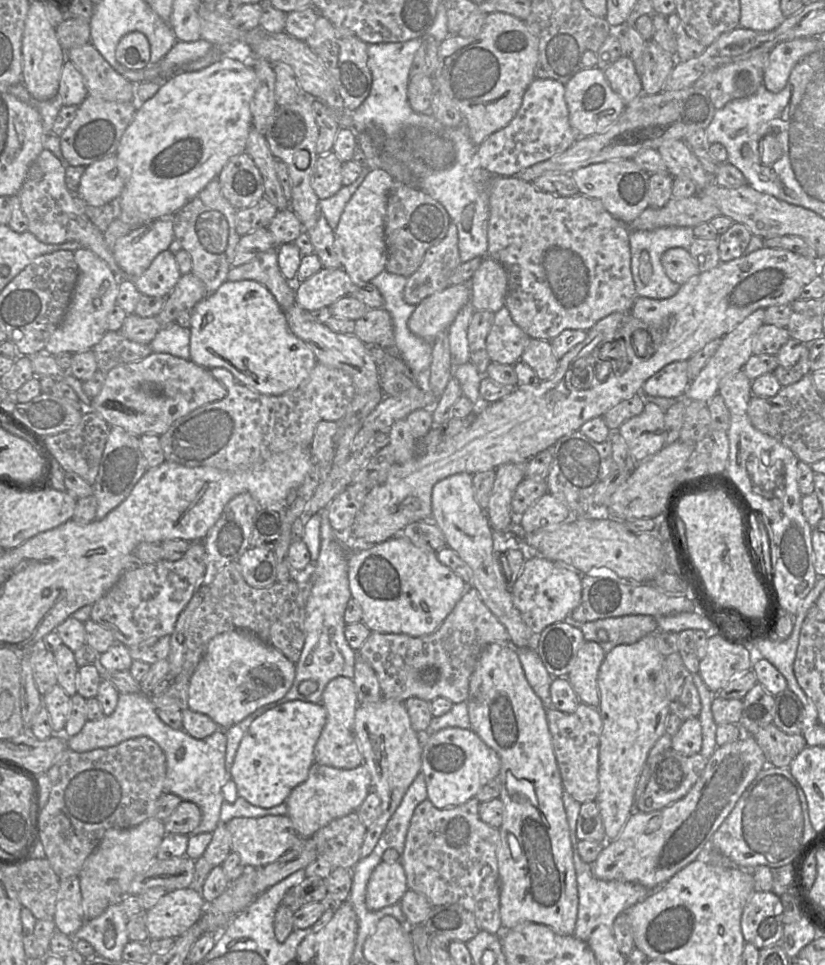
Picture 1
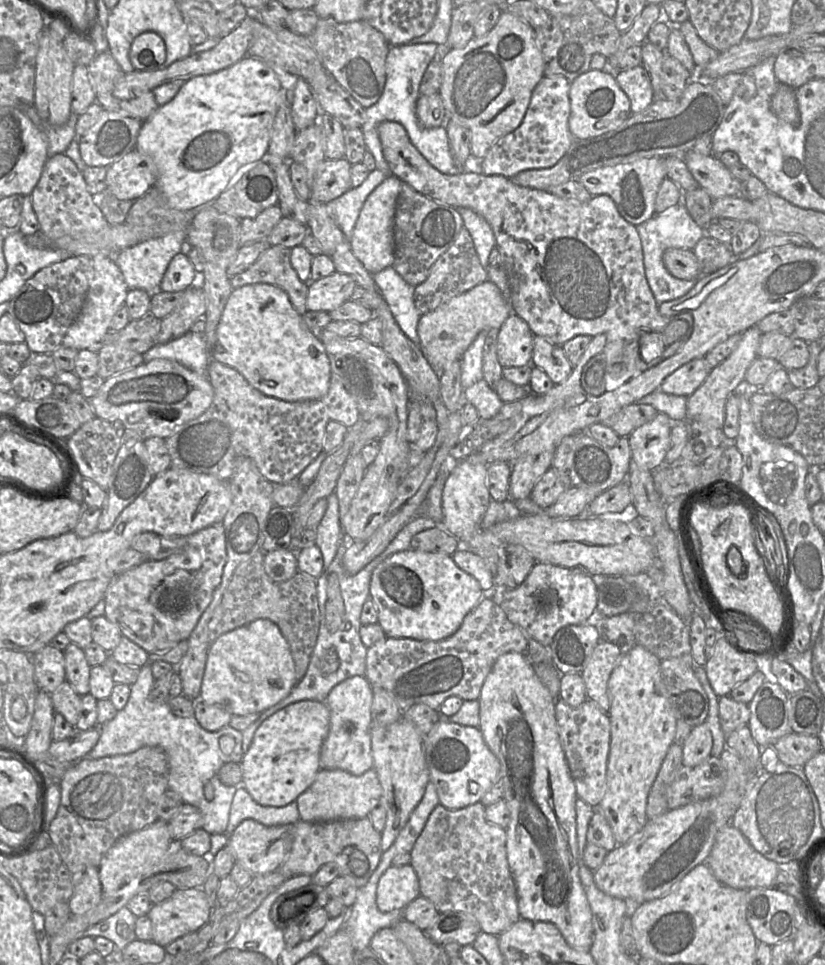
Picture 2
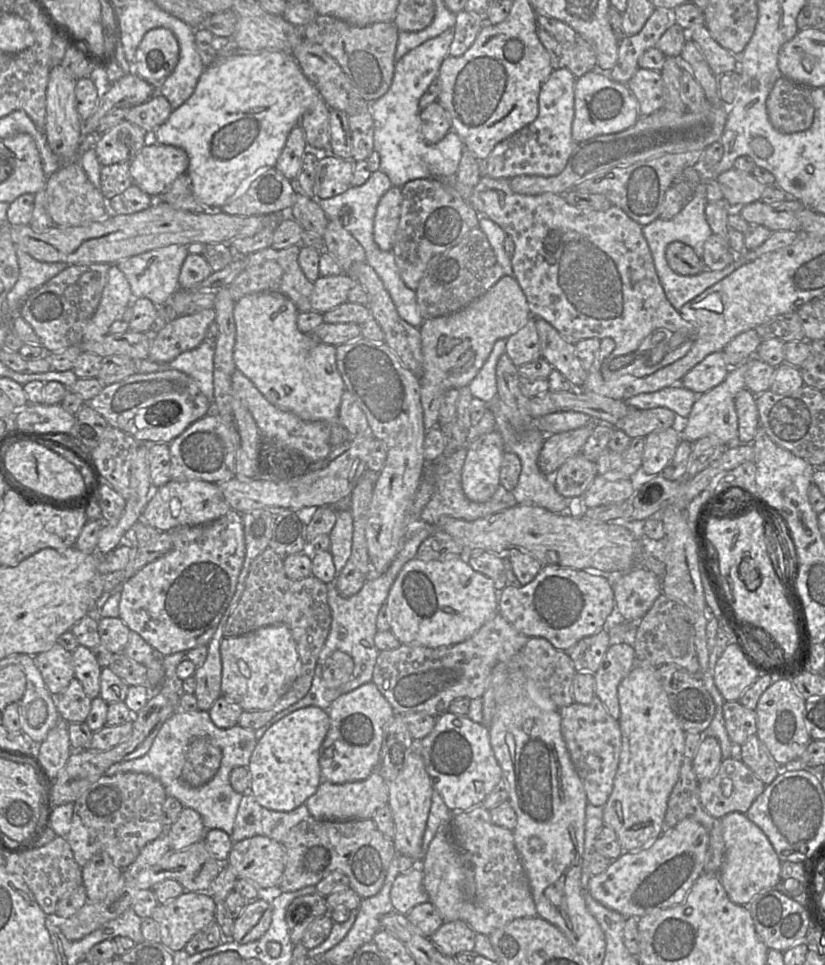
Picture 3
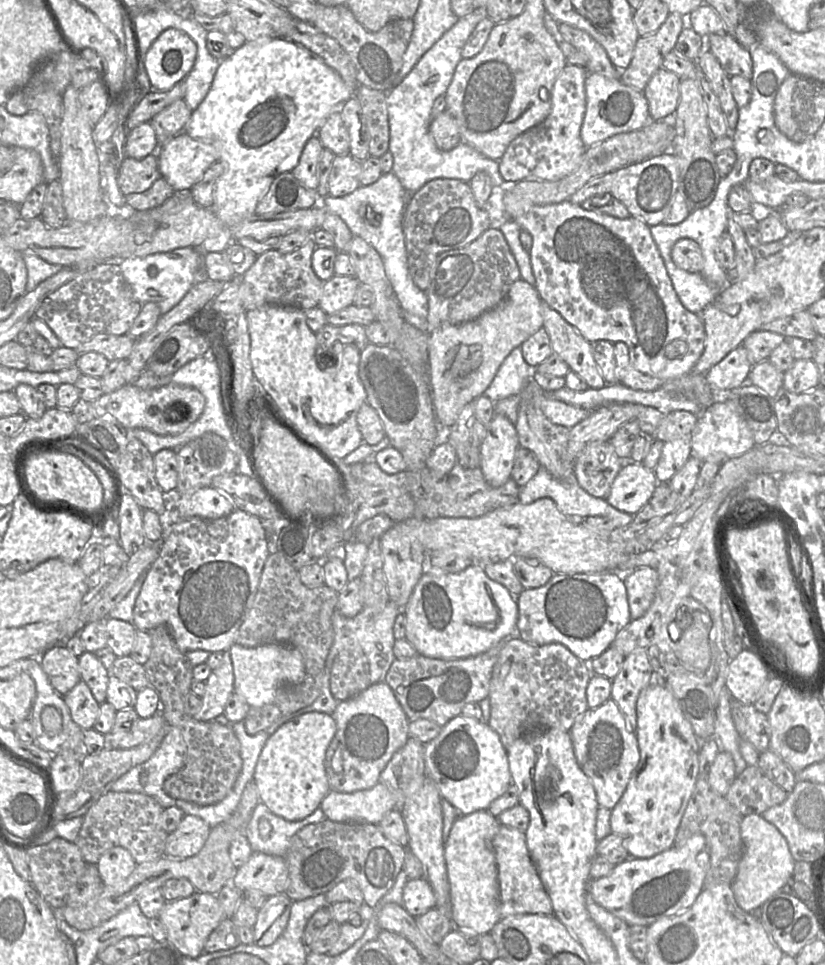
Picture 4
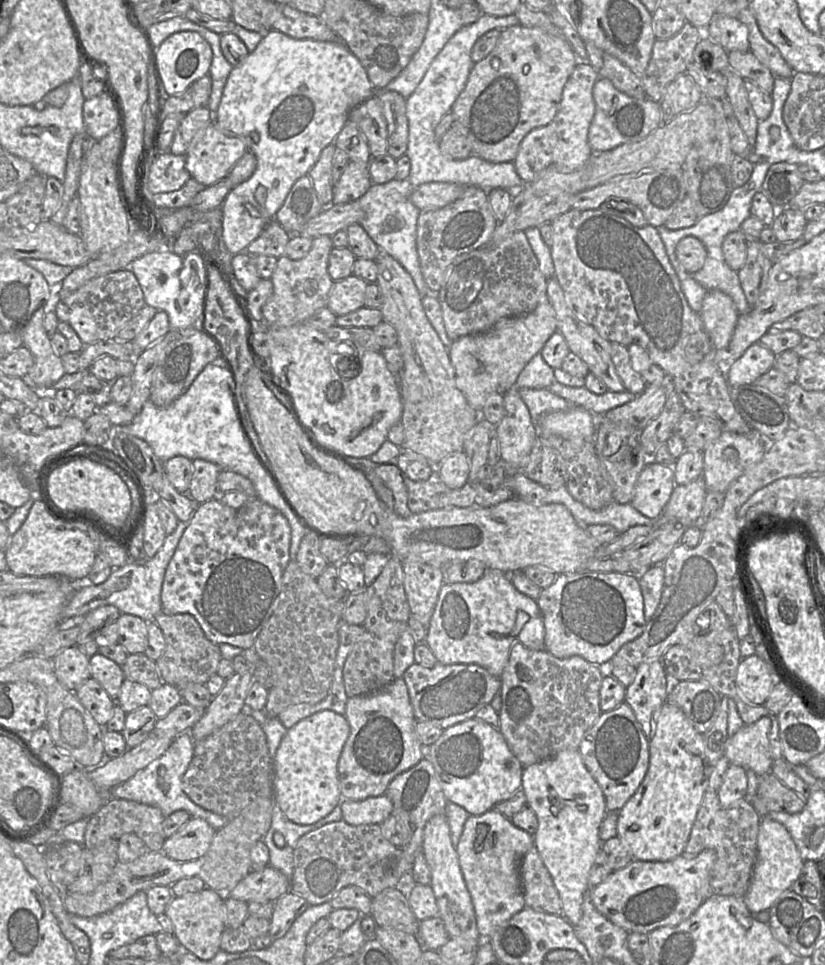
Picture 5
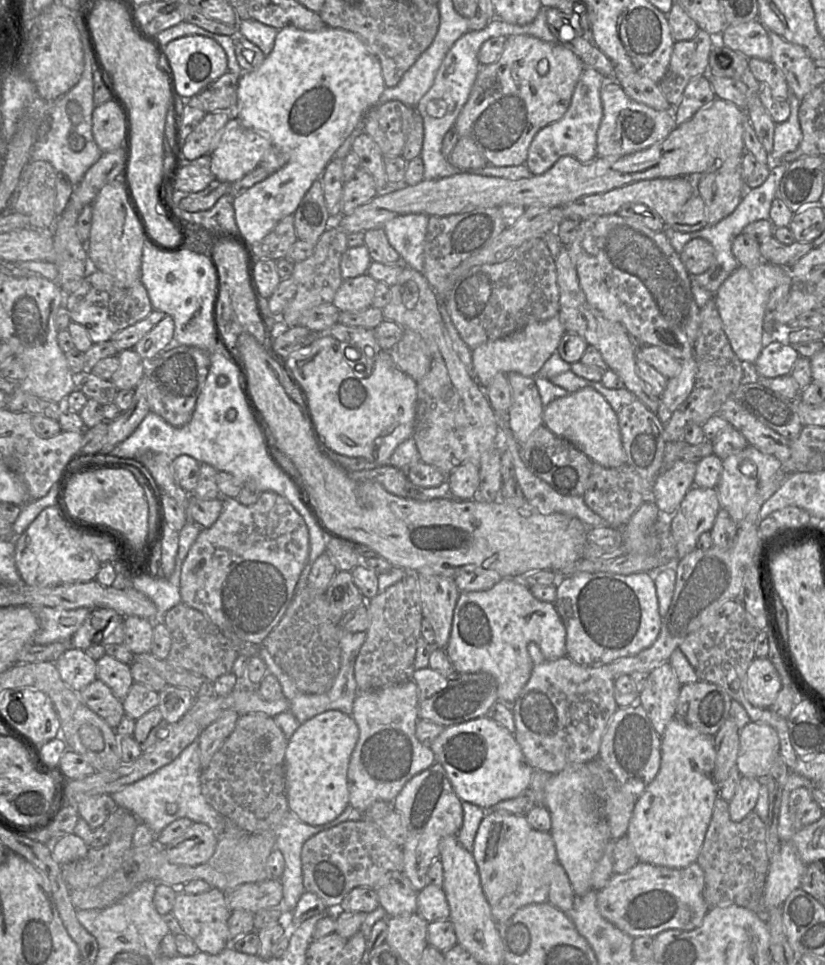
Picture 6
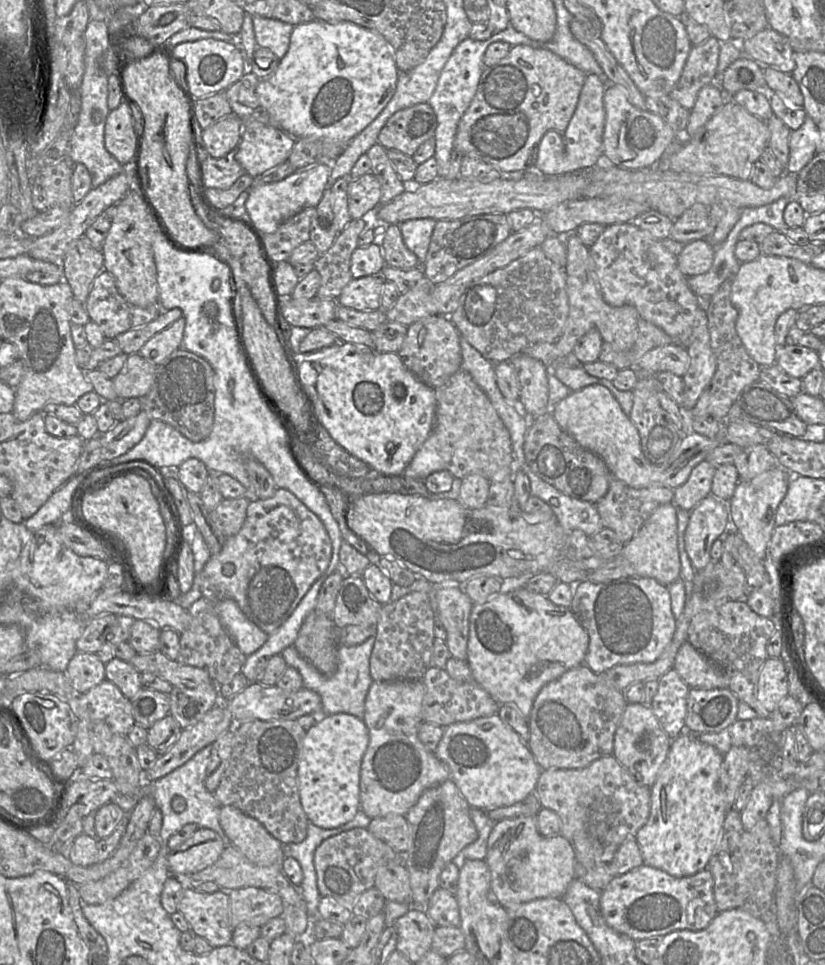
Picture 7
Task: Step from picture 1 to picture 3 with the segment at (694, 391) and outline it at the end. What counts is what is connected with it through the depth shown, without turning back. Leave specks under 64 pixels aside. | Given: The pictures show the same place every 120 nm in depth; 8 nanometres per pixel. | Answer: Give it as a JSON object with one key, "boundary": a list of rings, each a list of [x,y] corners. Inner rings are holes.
{"boundary":[[[747,363],[730,367],[723,382],[698,396],[685,420],[685,428],[682,433],[684,439],[695,442],[703,437],[716,437],[727,446],[741,444],[738,443],[738,416],[735,409],[735,398],[737,393],[746,387],[746,371]]]}

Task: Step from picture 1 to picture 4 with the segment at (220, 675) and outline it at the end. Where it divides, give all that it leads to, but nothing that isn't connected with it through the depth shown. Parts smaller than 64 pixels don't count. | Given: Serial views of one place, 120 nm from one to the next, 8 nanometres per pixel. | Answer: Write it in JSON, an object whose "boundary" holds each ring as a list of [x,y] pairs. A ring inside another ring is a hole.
{"boundary":[[[238,643],[229,648],[234,673],[234,694],[243,697],[250,707],[273,703],[282,688],[299,684],[305,677],[301,652],[290,644],[268,643],[245,647]]]}

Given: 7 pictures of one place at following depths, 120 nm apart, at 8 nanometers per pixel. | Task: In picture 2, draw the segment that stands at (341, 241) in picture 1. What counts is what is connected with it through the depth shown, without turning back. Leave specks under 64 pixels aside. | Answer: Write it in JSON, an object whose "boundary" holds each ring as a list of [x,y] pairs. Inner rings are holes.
{"boundary":[[[387,175],[365,200],[352,235],[348,239],[352,253],[372,275],[392,266],[394,262],[393,223],[401,185],[402,181],[396,176]]]}

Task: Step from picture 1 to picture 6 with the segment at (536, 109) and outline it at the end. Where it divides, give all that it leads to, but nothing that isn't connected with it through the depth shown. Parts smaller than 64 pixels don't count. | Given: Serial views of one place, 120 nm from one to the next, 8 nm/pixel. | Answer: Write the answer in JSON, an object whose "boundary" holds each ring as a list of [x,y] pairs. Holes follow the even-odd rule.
{"boundary":[[[586,67],[575,86],[570,105],[563,117],[542,128],[533,138],[525,165],[533,176],[543,174],[563,156],[572,156],[582,163],[589,163],[597,155],[597,132],[603,118],[601,89],[607,79],[597,70]]]}

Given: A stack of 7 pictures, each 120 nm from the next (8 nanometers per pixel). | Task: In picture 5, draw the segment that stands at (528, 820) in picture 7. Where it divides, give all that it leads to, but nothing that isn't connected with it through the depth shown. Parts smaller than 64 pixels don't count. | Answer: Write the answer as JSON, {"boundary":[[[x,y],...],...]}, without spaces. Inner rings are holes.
{"boundary":[[[495,808],[480,815],[470,815],[457,844],[460,868],[474,906],[477,929],[482,940],[489,940],[494,931],[515,914],[526,908],[519,874],[523,856],[534,847],[533,835],[515,826]]]}

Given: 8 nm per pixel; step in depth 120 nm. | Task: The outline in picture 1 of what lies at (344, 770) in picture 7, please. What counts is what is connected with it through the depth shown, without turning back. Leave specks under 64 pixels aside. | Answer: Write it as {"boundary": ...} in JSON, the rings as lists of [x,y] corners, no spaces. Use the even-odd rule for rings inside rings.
{"boundary":[[[301,700],[287,701],[264,712],[263,714],[255,718],[250,724],[246,734],[244,735],[244,737],[242,738],[239,744],[234,762],[231,766],[231,771],[230,771],[231,779],[236,784],[238,795],[246,799],[252,805],[262,808],[272,808],[282,803],[285,803],[291,791],[296,786],[306,781],[308,777],[309,769],[312,766],[312,764],[315,762],[314,748],[326,724],[326,720],[327,720],[327,711],[322,703],[312,703],[312,702],[301,701]]]}

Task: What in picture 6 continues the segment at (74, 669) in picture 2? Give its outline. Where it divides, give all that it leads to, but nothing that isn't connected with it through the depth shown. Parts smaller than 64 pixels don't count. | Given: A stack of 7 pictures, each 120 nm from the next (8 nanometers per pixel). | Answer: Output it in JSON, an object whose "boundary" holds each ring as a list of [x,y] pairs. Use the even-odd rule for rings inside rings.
{"boundary":[[[108,655],[96,661],[96,674],[97,679],[104,682],[121,701],[134,683],[130,664],[124,664]]]}

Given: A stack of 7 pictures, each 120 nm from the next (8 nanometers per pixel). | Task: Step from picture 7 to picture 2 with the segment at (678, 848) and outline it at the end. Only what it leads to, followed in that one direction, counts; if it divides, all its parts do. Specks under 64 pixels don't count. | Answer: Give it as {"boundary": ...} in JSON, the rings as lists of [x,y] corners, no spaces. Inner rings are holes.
{"boundary":[[[640,645],[624,649],[608,681],[610,708],[607,712],[611,724],[610,751],[607,763],[606,790],[597,807],[605,816],[618,844],[628,842],[648,821],[646,807],[648,795],[665,759],[674,743],[677,719],[660,672],[660,659]]]}

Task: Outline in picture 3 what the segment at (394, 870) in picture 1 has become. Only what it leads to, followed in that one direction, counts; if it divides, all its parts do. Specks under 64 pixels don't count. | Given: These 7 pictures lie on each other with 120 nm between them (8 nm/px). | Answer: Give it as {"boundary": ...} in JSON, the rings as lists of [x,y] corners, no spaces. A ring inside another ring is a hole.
{"boundary":[[[419,865],[400,873],[394,880],[390,899],[394,911],[406,915],[415,905],[429,901],[423,885],[423,872]]]}

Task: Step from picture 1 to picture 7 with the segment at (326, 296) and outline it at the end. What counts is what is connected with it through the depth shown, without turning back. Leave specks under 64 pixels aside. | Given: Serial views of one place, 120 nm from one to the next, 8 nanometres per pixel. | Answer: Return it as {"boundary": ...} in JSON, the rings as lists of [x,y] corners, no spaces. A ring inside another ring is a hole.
{"boundary":[[[380,275],[352,279],[337,298],[337,304],[358,311],[379,310],[383,284]]]}

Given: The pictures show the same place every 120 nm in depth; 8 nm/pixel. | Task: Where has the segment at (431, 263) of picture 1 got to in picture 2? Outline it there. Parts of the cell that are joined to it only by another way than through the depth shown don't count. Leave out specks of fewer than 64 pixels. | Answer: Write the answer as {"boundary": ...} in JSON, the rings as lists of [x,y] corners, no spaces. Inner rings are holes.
{"boundary":[[[463,227],[452,245],[431,266],[426,280],[415,286],[413,293],[415,307],[420,315],[425,314],[487,280],[487,267],[481,264],[471,235]]]}

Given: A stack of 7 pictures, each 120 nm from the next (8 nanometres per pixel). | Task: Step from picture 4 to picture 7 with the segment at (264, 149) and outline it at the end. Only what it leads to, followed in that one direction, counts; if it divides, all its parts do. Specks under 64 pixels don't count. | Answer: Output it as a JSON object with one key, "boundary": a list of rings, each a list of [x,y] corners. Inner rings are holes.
{"boundary":[[[314,19],[313,21],[300,23],[294,26],[287,53],[279,60],[279,63],[272,74],[270,74],[267,78],[260,79],[260,82],[256,87],[256,95],[262,112],[268,118],[268,124],[274,125],[295,139],[332,138],[341,141],[351,141],[382,112],[391,100],[396,90],[399,73],[400,72],[395,63],[393,50],[381,34],[353,22],[343,21],[331,23]],[[316,164],[304,169],[296,170],[281,181],[253,186],[245,202],[247,214],[262,235],[275,232],[280,224],[295,214],[309,207],[316,207],[326,189],[331,165]]]}

